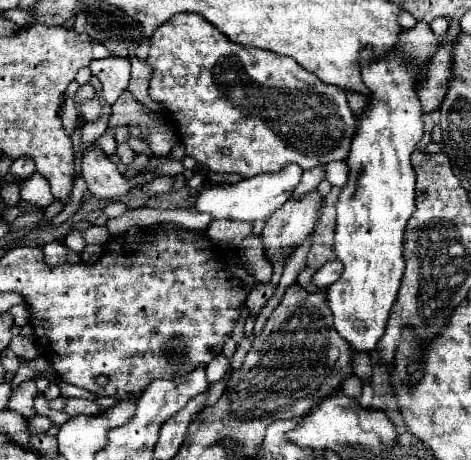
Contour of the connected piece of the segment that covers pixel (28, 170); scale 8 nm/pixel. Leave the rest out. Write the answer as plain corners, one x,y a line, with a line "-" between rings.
19,157
19,159
13,161
11,171
13,171
19,179
27,179
27,177
35,171
35,163
33,163
33,159
29,159
29,157

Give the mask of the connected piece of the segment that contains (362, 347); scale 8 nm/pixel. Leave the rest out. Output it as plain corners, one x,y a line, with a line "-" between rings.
417,23
413,29
405,29
399,37
395,51
379,61
369,61
369,47
361,51
361,73
363,83
371,91
367,109
359,119
359,133
355,133
351,143
351,153
347,157
347,167
351,171
347,185
343,187
337,201
337,231
335,231
335,251
343,263
343,275
327,289
329,307
335,317
337,333
349,343
357,353
371,353
377,347
377,341
383,337
391,307
397,299
401,277
405,271
403,245
407,221
415,211
415,171
411,167
411,153
417,149
417,143
423,135
423,113
417,97
417,77
421,75
423,65
435,53
439,37
431,31
427,23

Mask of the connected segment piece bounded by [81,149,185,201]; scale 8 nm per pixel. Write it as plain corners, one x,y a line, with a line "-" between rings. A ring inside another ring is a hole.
87,149
83,155
83,177
87,181
89,193
97,199
113,199
119,201
121,197
129,195
133,189
143,187
145,183
153,181
159,175
181,175
185,171
181,161
171,161
171,163
163,163
155,169
151,169
151,173
143,173
137,177
127,179
119,167
99,149

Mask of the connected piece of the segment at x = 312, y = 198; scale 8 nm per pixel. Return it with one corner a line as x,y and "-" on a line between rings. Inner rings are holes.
319,191
303,195
303,199
289,199
281,209
269,217
261,241
269,255
281,255
293,243
301,243
315,227
319,209
323,207
323,197

